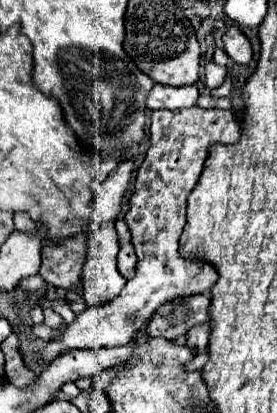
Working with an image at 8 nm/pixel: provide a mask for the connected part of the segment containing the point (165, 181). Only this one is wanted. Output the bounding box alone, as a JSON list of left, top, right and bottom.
[42,107,242,361]

